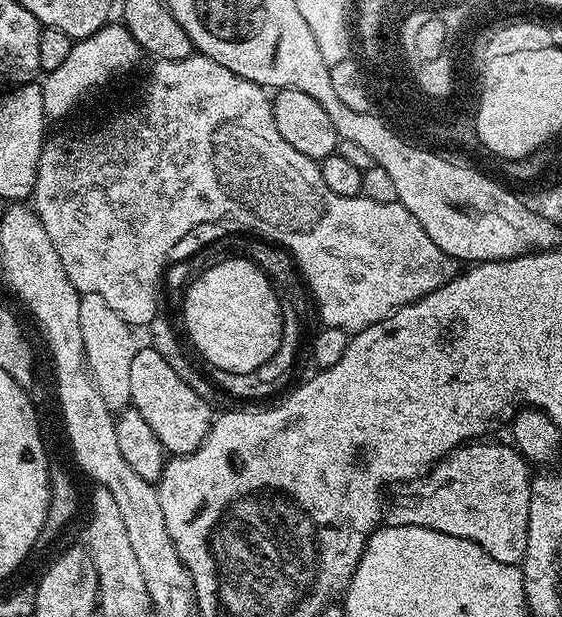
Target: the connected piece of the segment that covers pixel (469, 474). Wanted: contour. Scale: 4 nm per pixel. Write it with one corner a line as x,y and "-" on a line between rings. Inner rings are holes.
467,443
447,453
413,486
411,493
389,502
386,525
428,527
444,535
468,539
492,559
518,565
528,547
528,499
531,466
513,444

